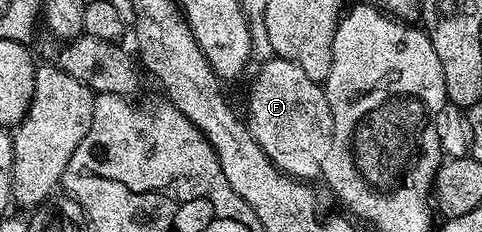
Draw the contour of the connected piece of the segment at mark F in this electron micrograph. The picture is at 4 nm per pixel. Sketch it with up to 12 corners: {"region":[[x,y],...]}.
{"region":[[298,64],[258,69],[244,123],[277,169],[323,171],[333,116]]}

